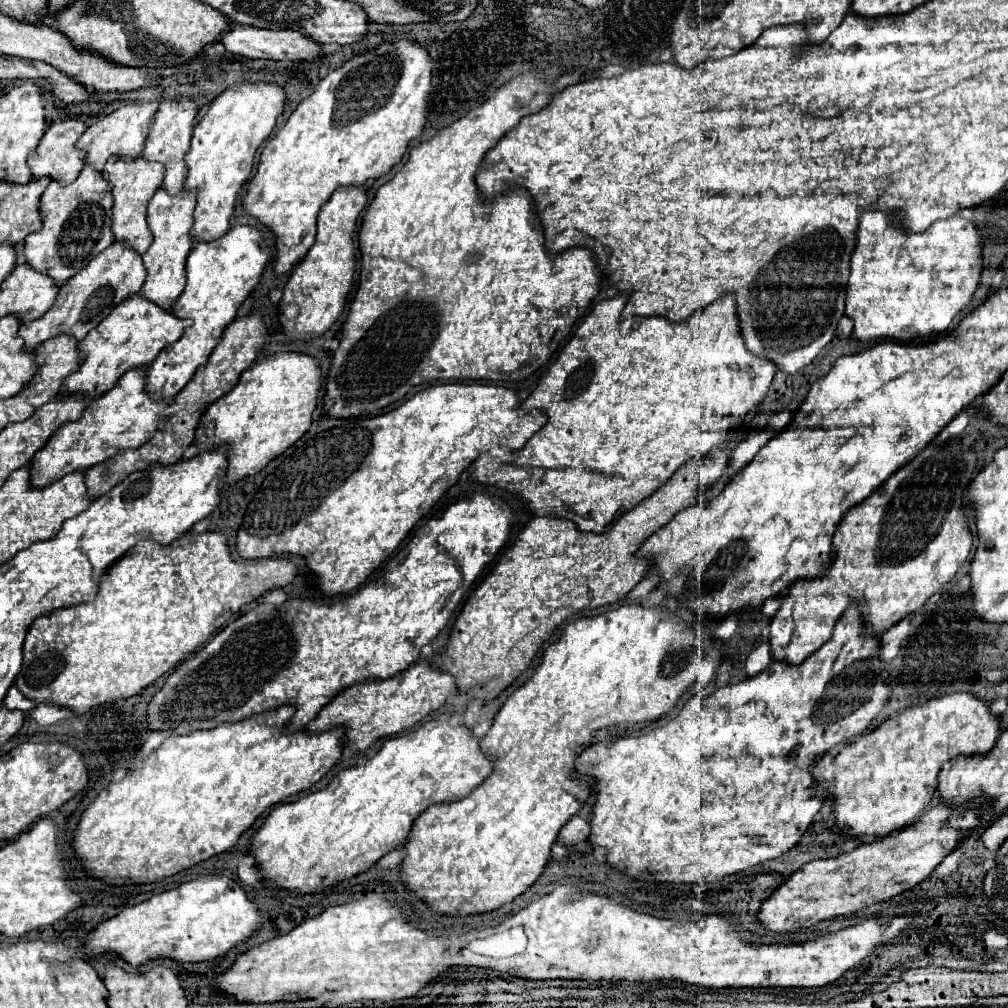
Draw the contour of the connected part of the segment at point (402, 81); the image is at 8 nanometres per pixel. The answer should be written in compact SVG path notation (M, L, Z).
M409 38L383 42L363 54L349 58L341 68L329 72L309 98L297 104L287 124L275 134L261 152L255 178L243 198L247 212L275 232L277 260L275 272L289 272L315 242L315 220L319 208L331 198L335 188L365 184L369 178L387 174L405 154L407 144L421 136L427 124L433 66L425 46Z

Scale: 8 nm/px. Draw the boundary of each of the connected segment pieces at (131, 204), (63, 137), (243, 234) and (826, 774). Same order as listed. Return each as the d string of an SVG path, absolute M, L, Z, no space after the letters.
M111 156L103 168L105 178L111 180L113 184L113 196L115 196L115 204L113 204L113 234L115 240L123 240L127 242L131 248L135 248L137 252L145 252L153 240L151 230L147 226L147 202L149 196L153 196L153 192L161 186L163 176L165 176L165 166L161 162L151 162L145 160L143 156L125 160L125 158L117 158Z
M81 118L55 120L41 138L37 156L29 160L33 178L51 176L53 180L61 180L63 184L75 180L85 166L85 152L75 146L85 128L87 124Z
M235 224L227 230L225 236L209 242L197 242L187 258L187 286L183 294L173 304L173 312L179 318L189 318L193 324L185 334L163 350L147 370L147 392L157 398L173 398L183 390L183 386L193 378L197 368L201 368L211 350L217 346L227 324L237 316L239 306L259 284L271 252L263 252L261 244L265 242L263 232L253 226Z
M955 692L941 698L931 698L925 704L911 706L905 712L887 718L881 726L847 744L841 752L825 754L815 766L815 770L827 792L835 798L833 810L835 824L839 826L839 830L857 838L883 838L893 830L901 830L913 824L925 812L937 790L937 774L945 760L959 754L985 754L993 748L999 734L1001 716L993 714L991 704L987 700L981 700L975 694Z

